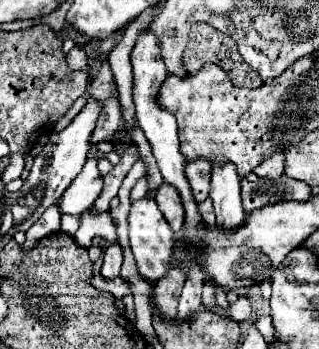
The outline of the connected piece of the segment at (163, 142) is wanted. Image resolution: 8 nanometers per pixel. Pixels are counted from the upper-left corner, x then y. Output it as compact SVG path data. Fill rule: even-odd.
M141 31L141 35L137 37L137 43L135 43L133 51L131 51L131 65L133 65L133 103L135 103L135 111L137 111L137 123L143 129L147 141L153 147L153 155L155 155L155 159L159 163L159 169L161 169L161 173L165 177L165 183L177 187L177 191L179 191L179 195L183 199L187 219L185 219L185 227L181 231L181 237L191 241L191 239L197 237L197 229L201 225L201 215L197 211L195 199L191 197L191 189L187 185L187 179L183 175L185 157L179 151L175 117L167 109L163 109L161 103L159 103L159 87L163 85L163 81L167 77L167 71L165 71L163 59L159 57L159 41L155 41L155 37L151 37L151 33Z

